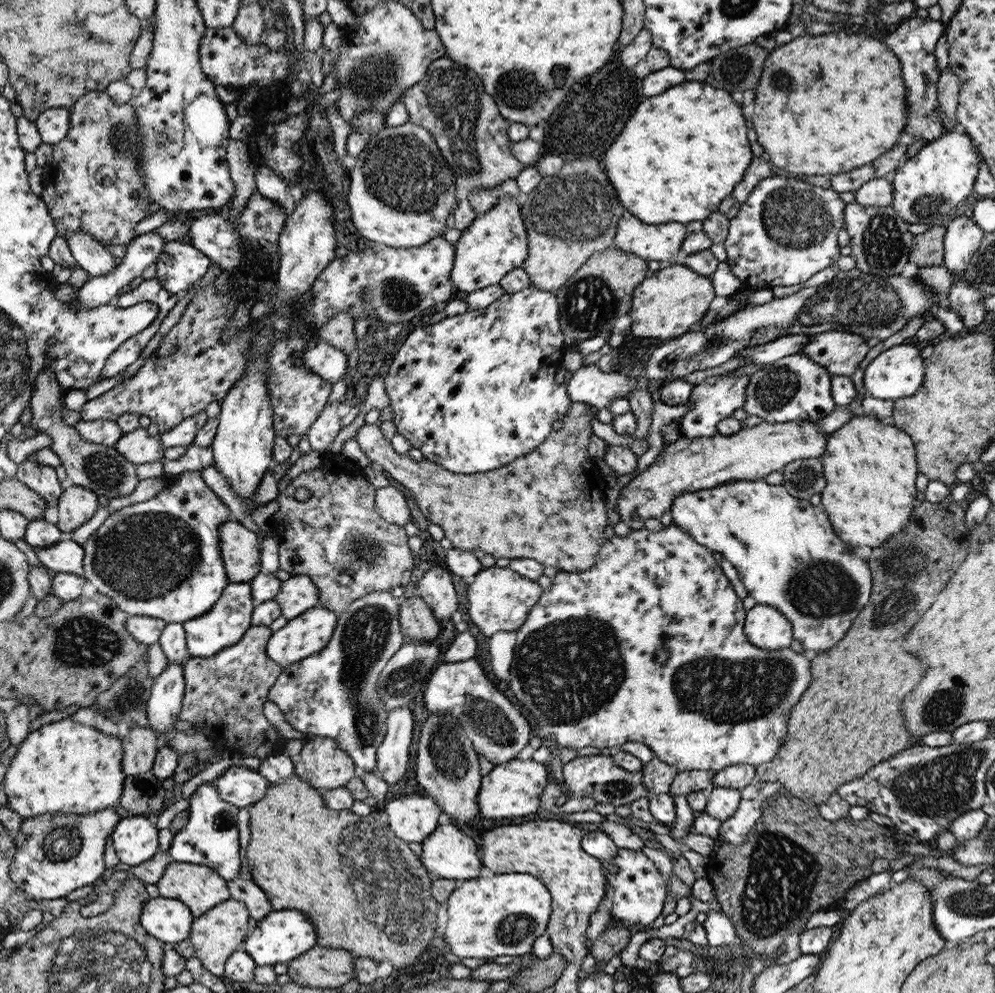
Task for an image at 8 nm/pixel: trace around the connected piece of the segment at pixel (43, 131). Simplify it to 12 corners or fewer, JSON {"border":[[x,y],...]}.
{"border":[[52,108],[34,121],[44,144],[70,130],[71,109]]}

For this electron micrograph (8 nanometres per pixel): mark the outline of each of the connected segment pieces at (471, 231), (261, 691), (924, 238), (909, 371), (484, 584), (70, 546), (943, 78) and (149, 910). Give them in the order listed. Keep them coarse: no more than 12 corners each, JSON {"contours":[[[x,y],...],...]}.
{"contours":[[[504,196],[454,245],[468,293],[528,258],[522,199]],[[252,626],[184,662],[179,719],[260,760],[286,739],[263,710],[281,668]],[[930,226],[913,238],[909,261],[940,266],[946,228]],[[911,342],[882,352],[864,369],[866,394],[916,394],[925,362]],[[508,567],[483,568],[467,616],[486,637],[517,632],[542,591]],[[76,541],[33,547],[49,570],[84,577],[85,550]],[[948,67],[937,82],[938,108],[954,124],[967,135],[956,119],[958,76]],[[162,896],[143,906],[141,925],[166,947],[189,938],[186,903]]]}

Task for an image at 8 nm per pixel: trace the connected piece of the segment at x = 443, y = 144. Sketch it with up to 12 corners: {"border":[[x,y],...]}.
{"border":[[439,58],[402,94],[458,188],[516,179],[510,120]]}

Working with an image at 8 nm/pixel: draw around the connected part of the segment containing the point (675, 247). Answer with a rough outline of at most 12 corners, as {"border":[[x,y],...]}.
{"border":[[626,211],[612,246],[674,265],[681,222],[644,223]]}

